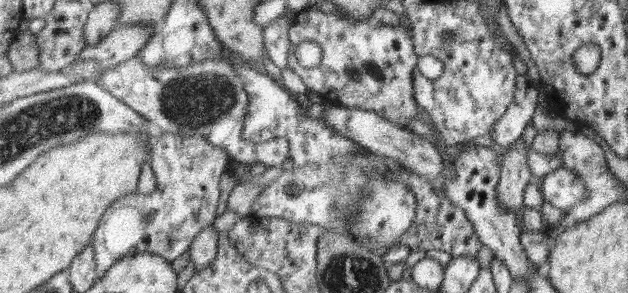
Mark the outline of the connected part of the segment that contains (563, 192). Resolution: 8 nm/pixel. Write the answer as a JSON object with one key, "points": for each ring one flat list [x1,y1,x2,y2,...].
{"points":[[560,168,543,178,541,190,545,200,563,211,572,209,589,196,584,178,573,169]]}

